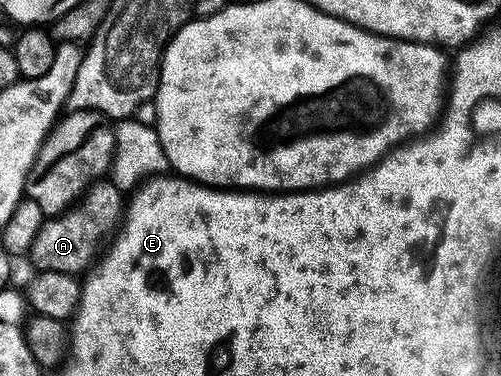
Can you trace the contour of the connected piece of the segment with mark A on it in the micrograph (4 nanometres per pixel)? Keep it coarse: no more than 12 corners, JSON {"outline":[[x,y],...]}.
{"outline":[[90,185],[46,220],[31,258],[41,271],[84,274],[121,229],[126,194]]}

